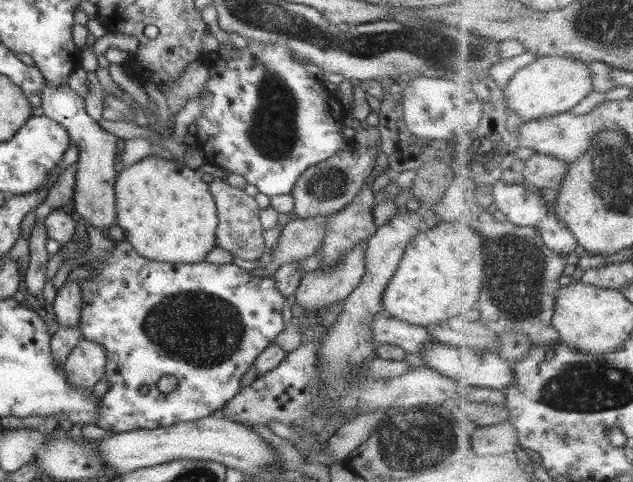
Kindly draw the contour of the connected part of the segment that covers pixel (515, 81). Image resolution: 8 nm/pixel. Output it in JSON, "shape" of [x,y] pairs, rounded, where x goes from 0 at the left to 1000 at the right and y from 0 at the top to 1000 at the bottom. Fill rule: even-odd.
{"shape":[[[904,116],[850,118],[847,127],[814,147],[798,183],[787,187],[787,193],[798,205],[801,224],[817,232],[826,253],[869,245],[891,232],[902,232],[912,216],[916,216],[918,207],[923,207],[938,187],[935,154],[932,154],[926,131],[929,129]]]}

